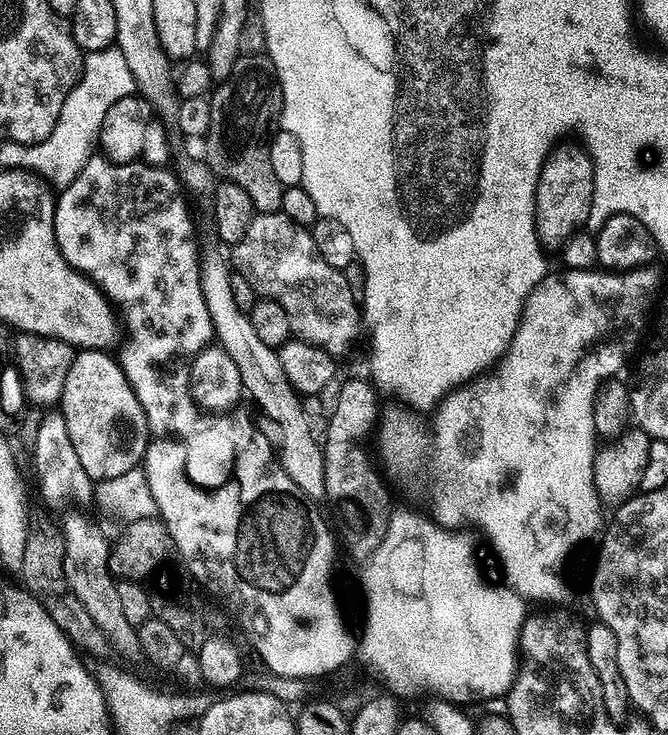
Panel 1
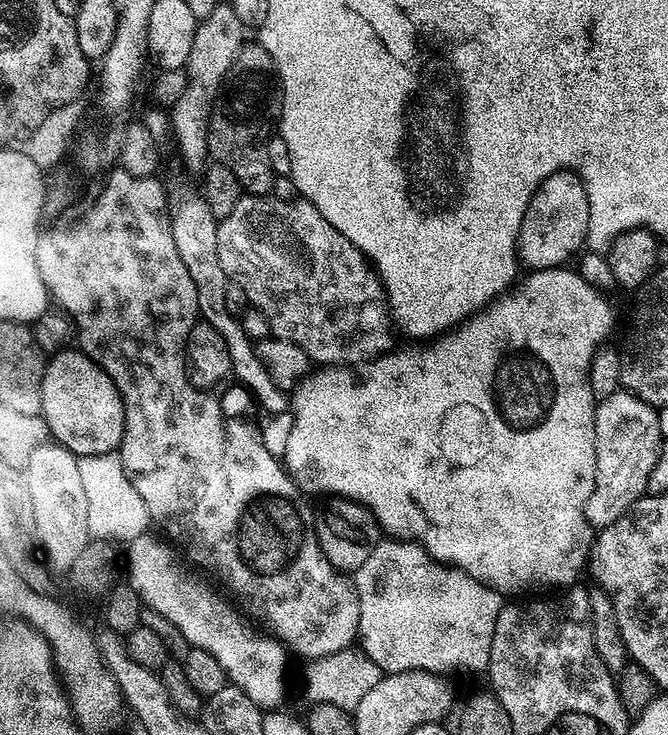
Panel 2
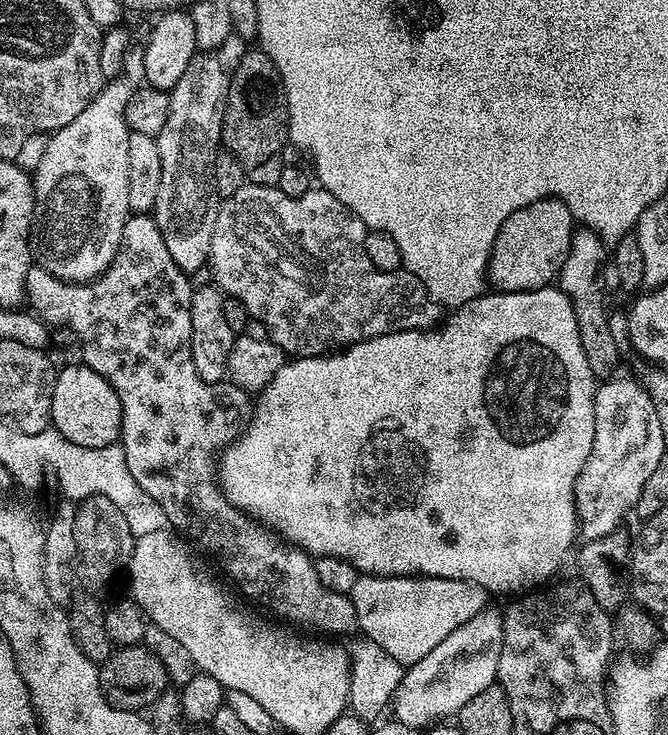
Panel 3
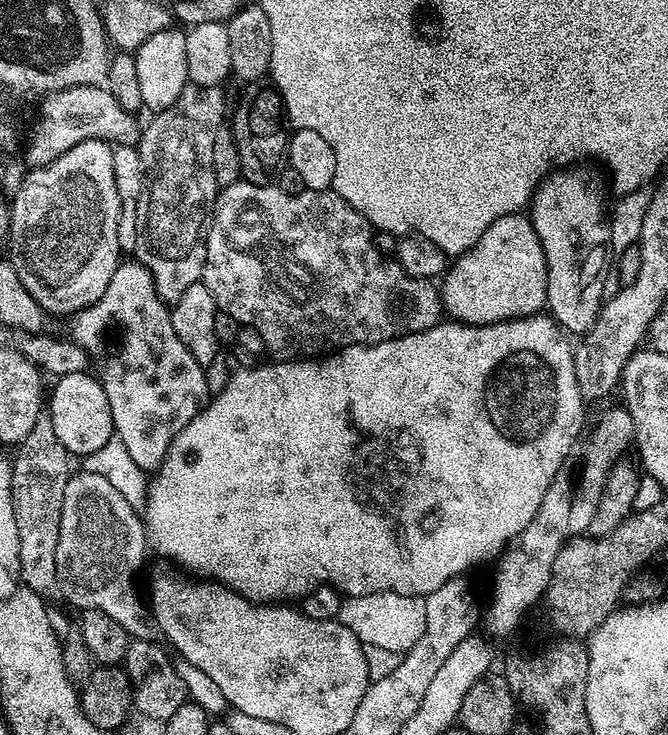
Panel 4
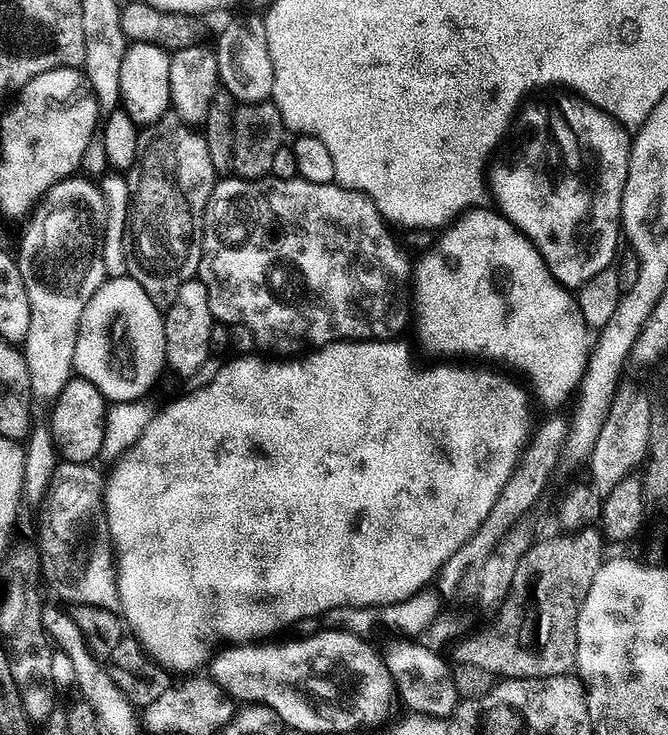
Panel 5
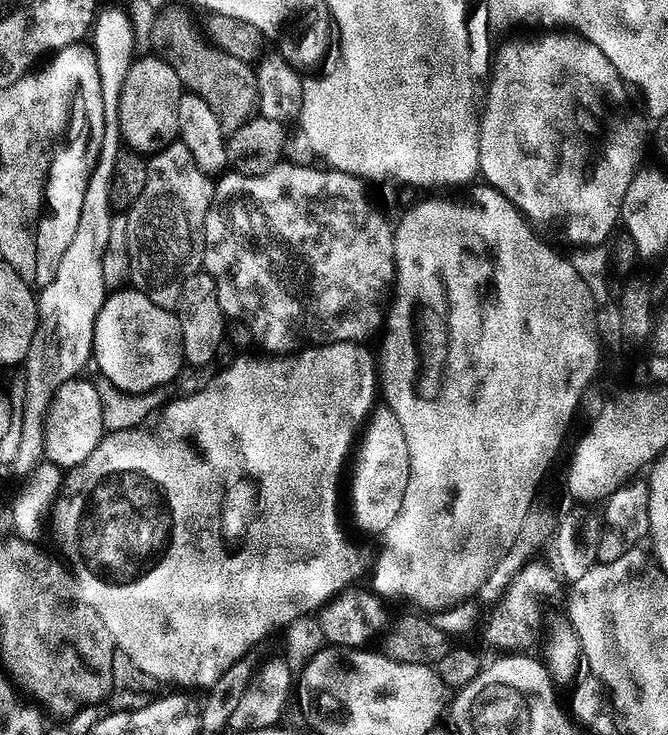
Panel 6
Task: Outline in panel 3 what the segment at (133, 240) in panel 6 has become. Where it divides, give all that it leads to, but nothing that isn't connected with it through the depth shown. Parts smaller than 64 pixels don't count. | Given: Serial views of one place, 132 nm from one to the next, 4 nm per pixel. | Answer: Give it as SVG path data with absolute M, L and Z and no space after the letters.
M233 34L213 52L200 52L193 58L186 66L186 74L170 89L170 118L166 118L166 126L156 137L162 178L151 215L170 258L187 274L203 269L208 262L214 222L221 206L214 186L214 158L222 148L224 111L232 75L245 51L244 39Z

